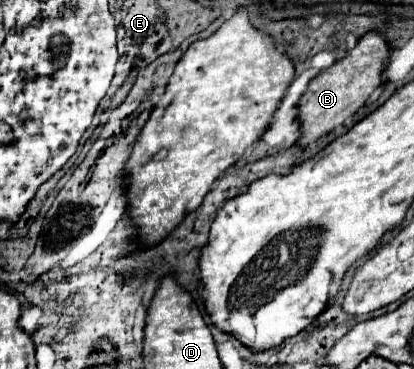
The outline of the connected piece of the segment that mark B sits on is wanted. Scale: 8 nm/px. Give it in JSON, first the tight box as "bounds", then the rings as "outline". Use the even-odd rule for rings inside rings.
{"bounds":[297,33,389,147],"outline":[[[367,33],[361,37],[357,47],[341,61],[319,73],[303,93],[303,97],[297,103],[297,119],[301,125],[301,137],[297,141],[299,147],[307,147],[309,143],[317,141],[319,137],[327,135],[335,127],[343,125],[343,121],[357,113],[359,107],[363,107],[369,97],[381,87],[381,73],[385,69],[385,61],[389,59],[389,45],[379,33]]]}

